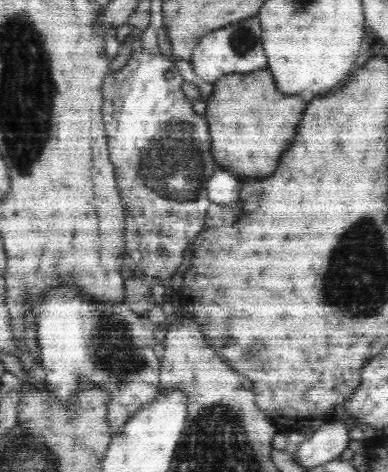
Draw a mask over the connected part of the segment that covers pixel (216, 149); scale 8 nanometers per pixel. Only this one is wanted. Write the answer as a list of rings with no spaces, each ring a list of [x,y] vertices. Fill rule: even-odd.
[[[269,68],[246,74],[228,74],[213,83],[212,94],[207,101],[207,121],[213,139],[213,157],[217,165],[235,175],[269,177],[277,169],[285,147],[295,137],[297,121],[305,109],[301,97],[285,97],[273,85]],[[255,97],[281,97],[281,99],[255,99]],[[251,113],[257,113],[255,117]],[[265,113],[273,113],[267,117]]]

